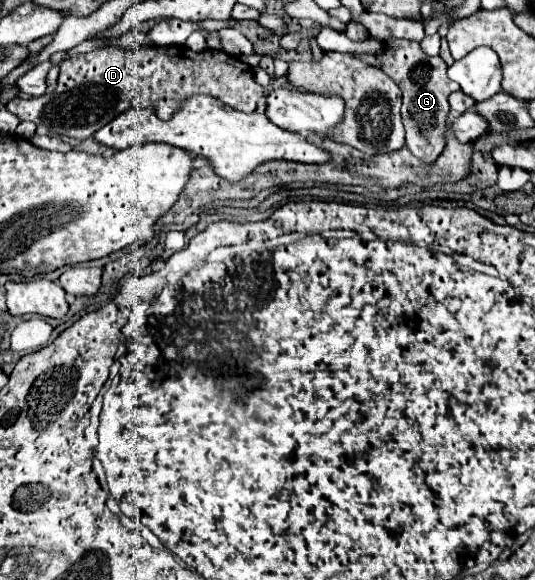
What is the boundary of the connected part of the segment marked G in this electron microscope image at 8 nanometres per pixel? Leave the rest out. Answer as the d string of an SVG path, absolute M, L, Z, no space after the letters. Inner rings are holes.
M389 39L391 51L379 55L381 69L399 85L403 91L403 125L407 133L407 147L421 161L435 161L445 147L445 129L449 103L447 97L459 89L455 81L447 77L447 63L441 57L429 57L421 51L419 43L407 39Z

